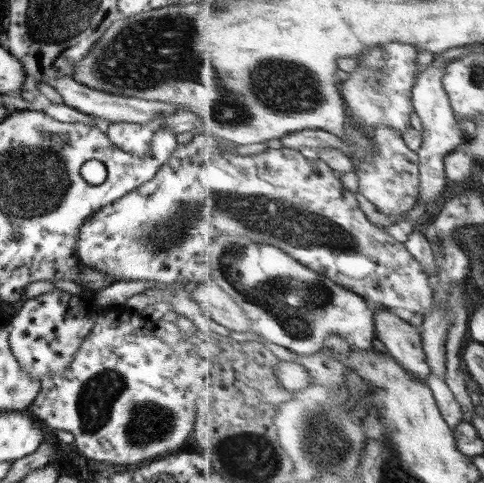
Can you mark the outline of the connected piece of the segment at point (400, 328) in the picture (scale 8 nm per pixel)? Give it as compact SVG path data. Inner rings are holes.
M391 308L376 313L376 325L386 352L400 361L405 369L421 378L422 382L426 382L432 369L419 329L398 316L397 312L392 312Z

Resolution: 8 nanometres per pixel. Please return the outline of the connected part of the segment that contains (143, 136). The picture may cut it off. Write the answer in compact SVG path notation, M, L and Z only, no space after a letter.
M125 122L111 123L105 133L120 150L146 156L149 154L155 131L148 124Z

